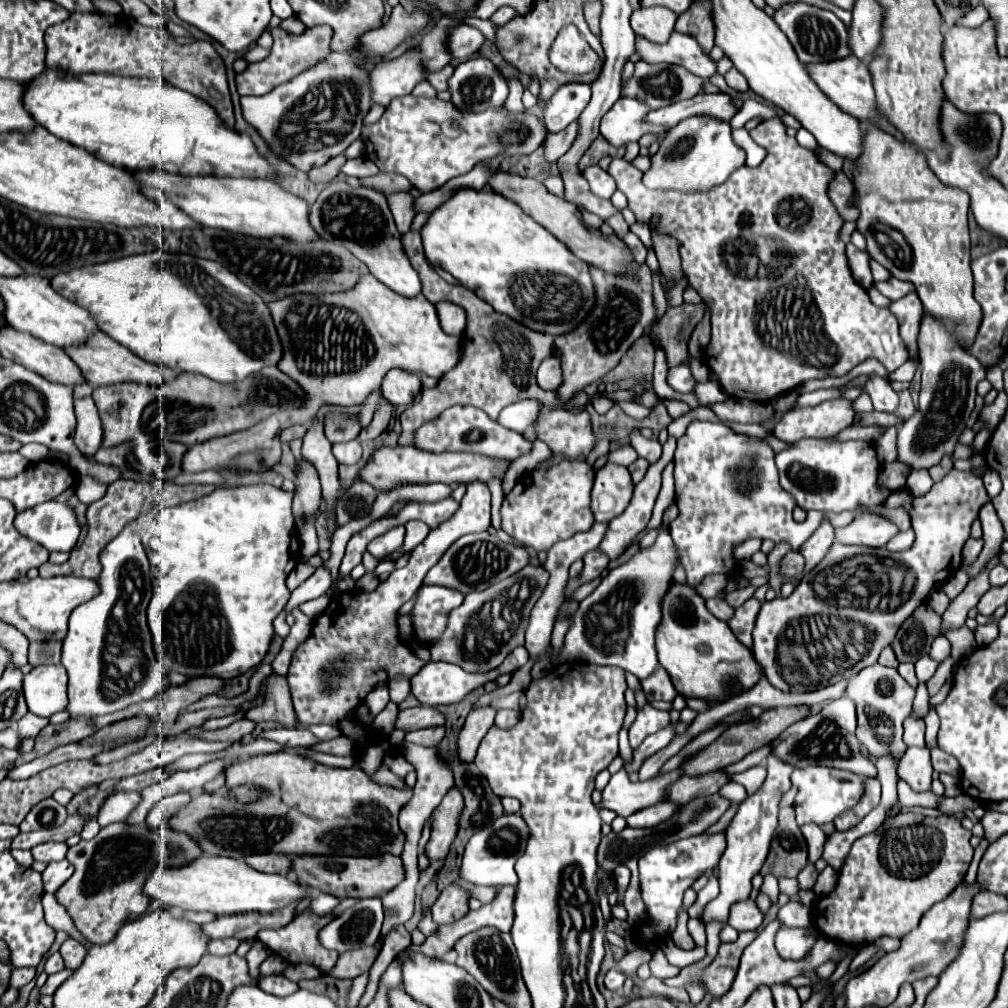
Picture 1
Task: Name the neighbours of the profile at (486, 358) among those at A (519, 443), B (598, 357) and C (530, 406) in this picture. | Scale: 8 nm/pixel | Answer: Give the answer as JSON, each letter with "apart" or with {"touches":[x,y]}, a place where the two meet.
{"A":{"touches":[448,408]},"B":{"touches":[556,397]},"C":{"touches":[518,401]}}

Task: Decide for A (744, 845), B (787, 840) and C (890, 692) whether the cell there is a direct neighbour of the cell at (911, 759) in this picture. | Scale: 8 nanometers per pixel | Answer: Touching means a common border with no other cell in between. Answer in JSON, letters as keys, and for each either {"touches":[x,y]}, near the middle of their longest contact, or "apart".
{"A":"apart","B":"apart","C":{"touches":[901,757]}}

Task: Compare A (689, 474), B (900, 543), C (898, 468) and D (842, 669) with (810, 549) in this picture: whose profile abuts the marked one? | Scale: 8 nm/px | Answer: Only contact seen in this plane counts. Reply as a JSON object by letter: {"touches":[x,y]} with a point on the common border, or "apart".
{"A":{"touches":[816,528]},"B":"apart","C":"apart","D":{"touches":[824,557]}}

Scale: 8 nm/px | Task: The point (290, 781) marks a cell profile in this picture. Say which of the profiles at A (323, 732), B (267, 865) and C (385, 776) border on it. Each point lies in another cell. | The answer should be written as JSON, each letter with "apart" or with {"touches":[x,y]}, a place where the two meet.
{"A":"apart","B":{"touches":[266,852]},"C":{"touches":[386,784]}}

